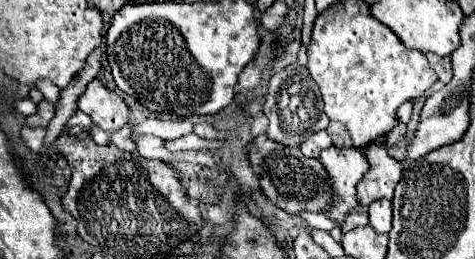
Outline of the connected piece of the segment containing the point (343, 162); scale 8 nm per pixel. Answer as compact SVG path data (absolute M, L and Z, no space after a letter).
M355 147L325 149L319 161L329 175L331 189L333 189L333 203L323 213L339 225L351 211L361 207L357 193L355 193L355 185L367 173L369 163L367 163L367 157Z

